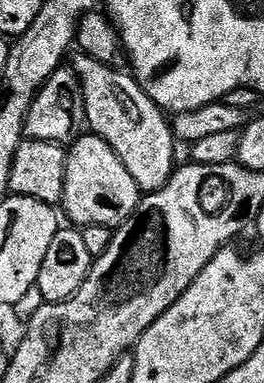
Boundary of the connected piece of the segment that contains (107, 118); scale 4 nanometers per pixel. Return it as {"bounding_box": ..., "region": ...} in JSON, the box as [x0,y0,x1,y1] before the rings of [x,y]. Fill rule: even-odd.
{"bounding_box":[71,55,175,193],"region":[[[84,55],[74,56],[71,68],[81,84],[88,128],[110,145],[141,191],[154,193],[171,179],[175,168],[175,138],[166,114],[144,93],[128,72],[111,69]]]}

